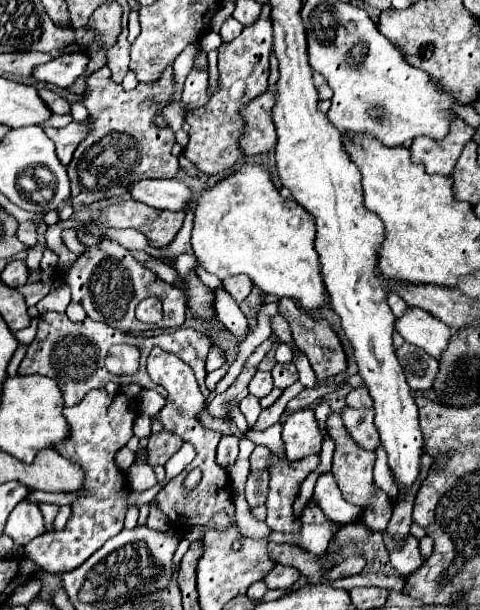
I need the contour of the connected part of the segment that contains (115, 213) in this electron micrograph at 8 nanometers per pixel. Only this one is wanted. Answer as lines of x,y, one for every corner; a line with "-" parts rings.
121,201
103,209
99,221
109,227
133,227
141,231
151,247
163,247
175,239
183,227
185,213
159,211
137,201

